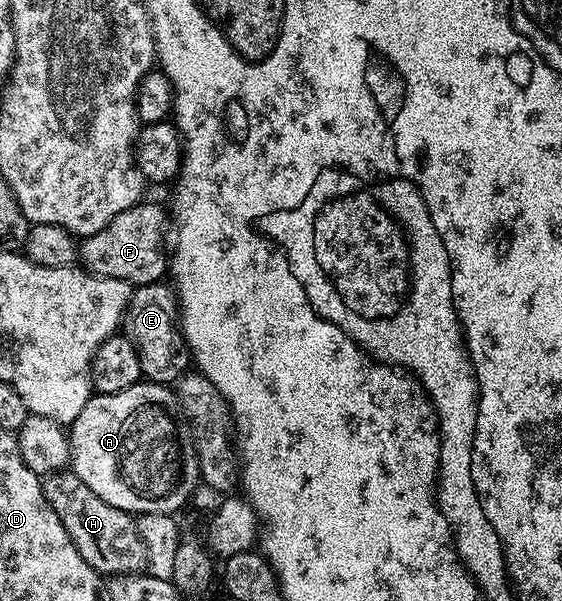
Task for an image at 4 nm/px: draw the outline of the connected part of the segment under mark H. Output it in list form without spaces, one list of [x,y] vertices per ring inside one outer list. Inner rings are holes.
[[[63,469],[45,476],[42,479],[42,492],[56,517],[60,517],[68,537],[72,537],[80,557],[84,557],[84,561],[88,561],[95,571],[103,576],[121,577],[141,572],[147,566],[145,545],[137,532],[135,516],[108,505],[108,501],[100,501],[100,497],[96,497],[96,493],[92,493],[92,489],[88,489],[88,485],[84,485],[73,470]]]

